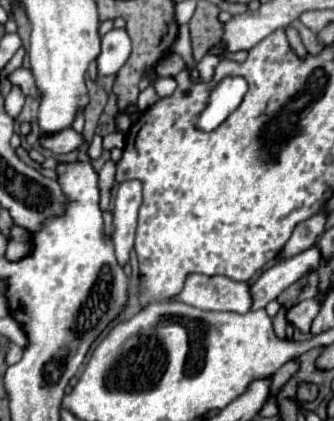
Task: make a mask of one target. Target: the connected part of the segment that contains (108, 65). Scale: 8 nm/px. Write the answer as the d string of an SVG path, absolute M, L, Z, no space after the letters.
M113 29L101 39L101 53L97 55L97 75L109 77L125 65L131 55L131 39L125 29Z

